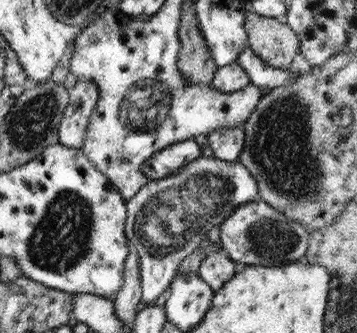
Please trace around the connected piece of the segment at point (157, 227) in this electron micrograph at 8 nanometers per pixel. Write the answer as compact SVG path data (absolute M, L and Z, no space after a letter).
M201 154L164 178L151 180L127 200L125 232L139 258L142 301L147 307L170 288L179 263L201 245L209 229L225 222L239 206L261 199L258 182L244 164Z

